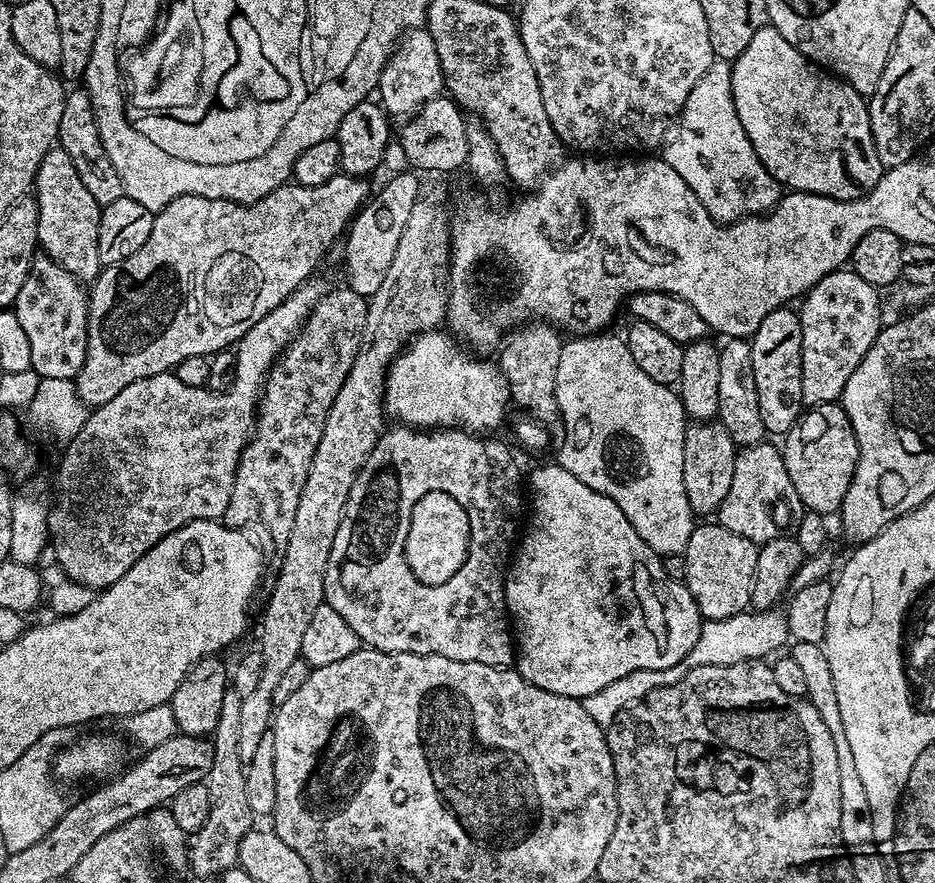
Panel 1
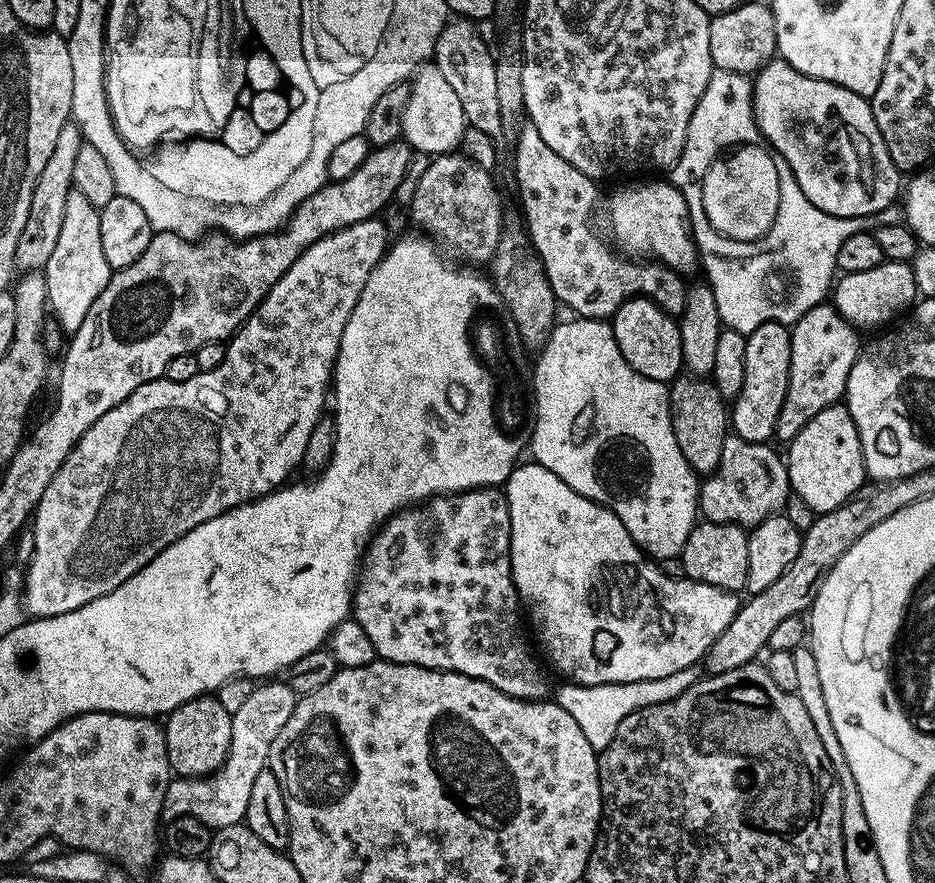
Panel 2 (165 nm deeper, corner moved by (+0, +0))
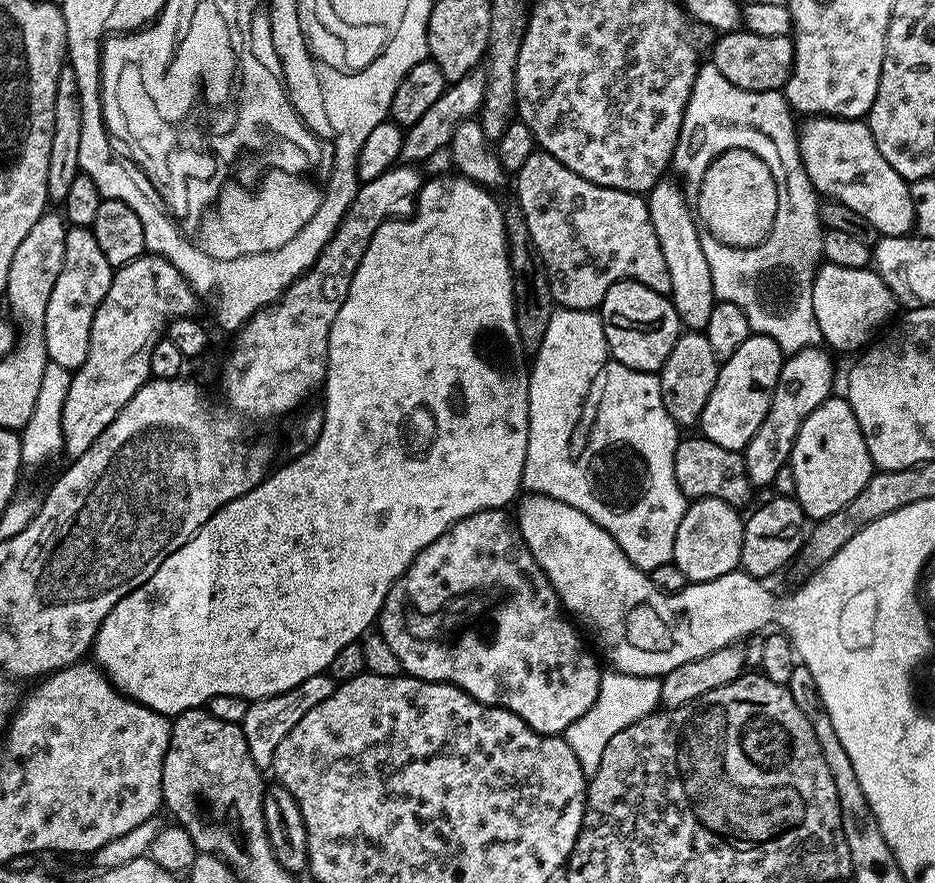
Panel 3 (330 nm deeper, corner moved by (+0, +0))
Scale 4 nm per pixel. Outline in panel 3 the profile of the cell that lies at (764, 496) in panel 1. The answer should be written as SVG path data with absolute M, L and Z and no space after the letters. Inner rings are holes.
M693 434L689 440L688 437L681 439L676 445L674 478L678 478L678 486L689 501L718 498L740 510L754 493L743 455L734 450L726 450L726 446L718 446L718 442L710 442L699 434Z

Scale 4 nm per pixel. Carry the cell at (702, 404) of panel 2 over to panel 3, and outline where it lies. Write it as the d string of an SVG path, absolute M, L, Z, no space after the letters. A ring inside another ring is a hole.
M700 330L681 331L674 342L674 350L670 350L670 358L659 370L662 386L662 402L681 428L699 425L702 410L706 410L706 398L710 398L710 390L714 390L714 382L718 382L722 361L714 354L714 346L710 346L707 336Z

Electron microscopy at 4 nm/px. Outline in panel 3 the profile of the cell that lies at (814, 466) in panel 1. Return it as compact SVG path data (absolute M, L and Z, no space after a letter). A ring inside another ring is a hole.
M829 398L822 402L822 406L818 406L818 410L814 410L806 422L802 422L790 461L796 483L794 499L802 506L805 517L812 522L842 510L850 498L858 498L858 490L866 486L874 471L872 459L866 450L866 438L862 438L854 410L847 399L836 399Z

